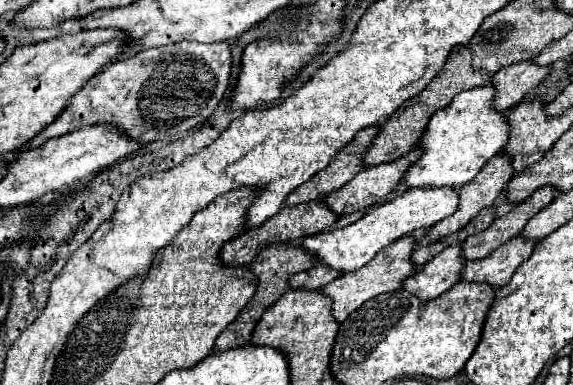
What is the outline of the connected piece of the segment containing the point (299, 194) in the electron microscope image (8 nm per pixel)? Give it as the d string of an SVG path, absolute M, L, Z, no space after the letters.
M378 125L362 129L362 133L354 137L354 145L350 145L350 149L342 149L342 153L338 153L338 157L334 157L334 161L326 165L326 169L322 169L322 173L316 173L314 177L310 177L310 181L306 181L302 187L294 189L290 197L286 197L286 207L296 207L300 203L330 195L332 191L346 185L362 169L362 155L376 133Z

